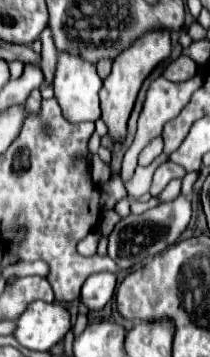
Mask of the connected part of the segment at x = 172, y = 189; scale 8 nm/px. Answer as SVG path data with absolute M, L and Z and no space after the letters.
M172 180L166 188L164 188L164 192L162 192L162 196L158 196L162 202L168 202L168 200L174 200L178 194L180 194L180 186L182 186L182 180Z

